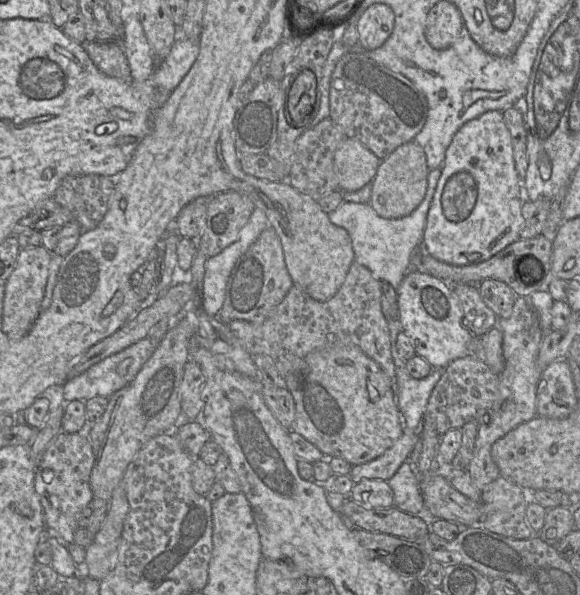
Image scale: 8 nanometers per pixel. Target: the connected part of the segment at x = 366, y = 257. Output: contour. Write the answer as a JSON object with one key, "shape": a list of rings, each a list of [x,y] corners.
{"shape":[[[441,169],[431,170],[427,178],[427,189],[420,205],[408,216],[399,219],[380,217],[369,203],[343,201],[334,211],[328,213],[331,223],[347,231],[351,238],[355,261],[365,266],[379,281],[387,281],[398,289],[410,270],[413,250],[423,246],[423,235]]]}

